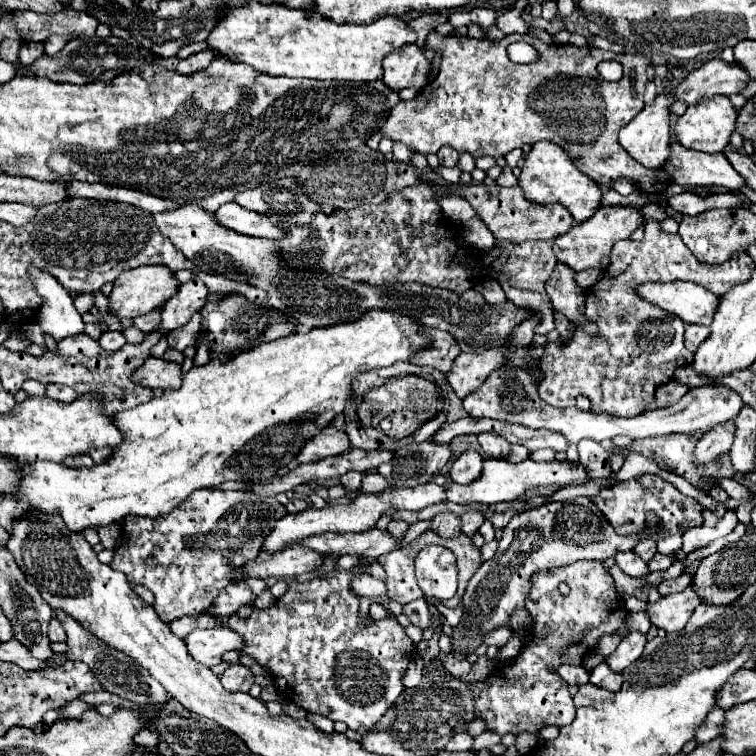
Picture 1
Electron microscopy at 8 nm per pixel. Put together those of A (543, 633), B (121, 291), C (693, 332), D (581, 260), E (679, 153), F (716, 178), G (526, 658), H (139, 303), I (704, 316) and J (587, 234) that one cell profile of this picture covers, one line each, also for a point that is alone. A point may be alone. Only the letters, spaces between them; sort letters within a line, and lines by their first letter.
A G
B H
C
D J
E F
I

